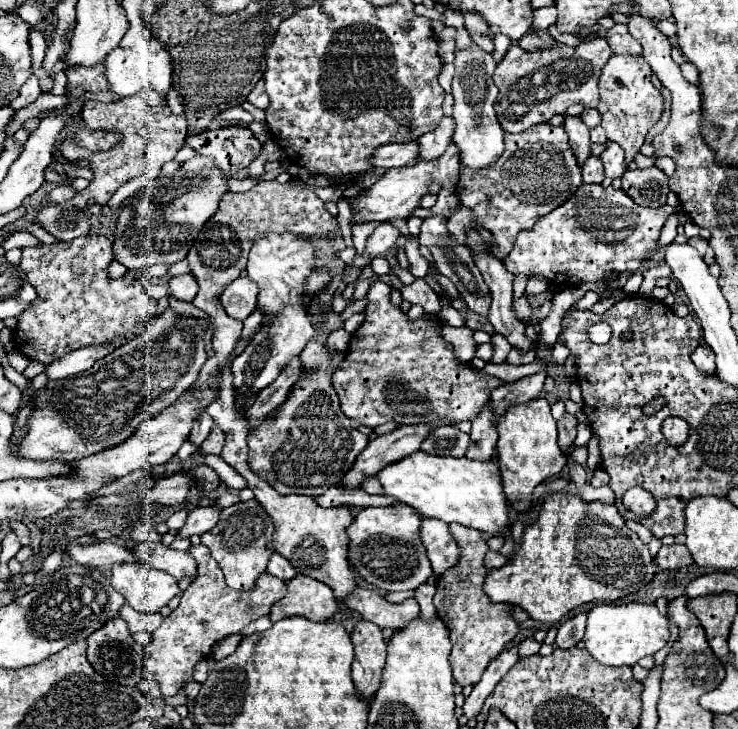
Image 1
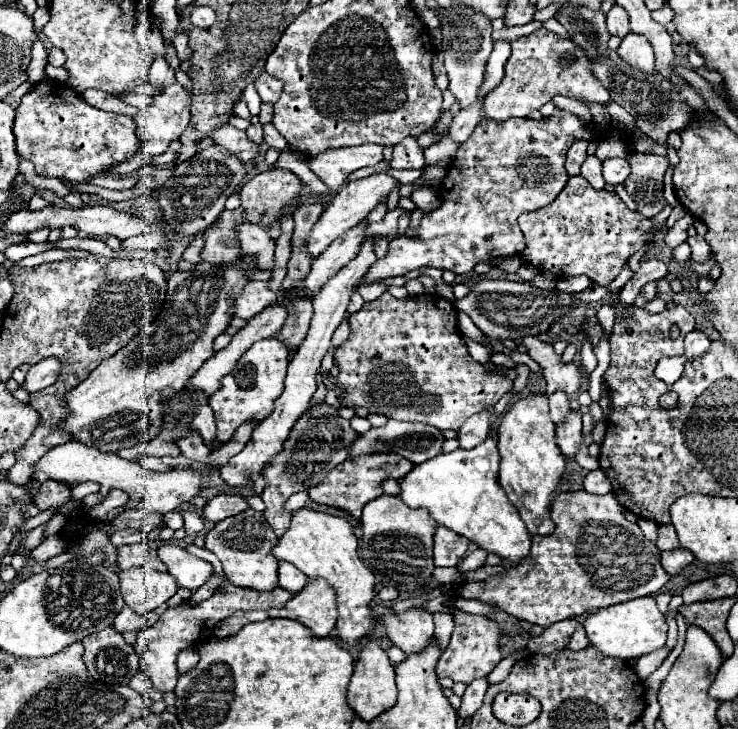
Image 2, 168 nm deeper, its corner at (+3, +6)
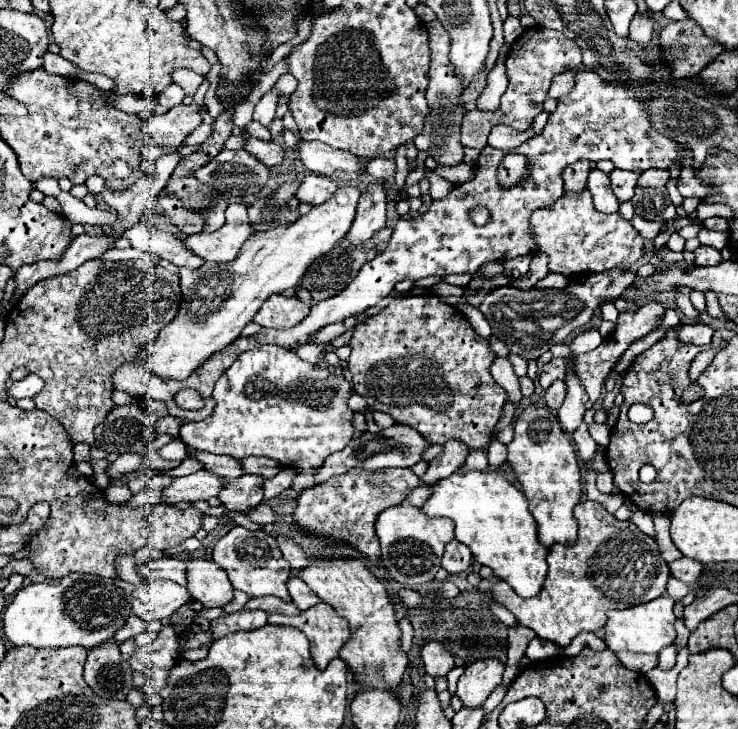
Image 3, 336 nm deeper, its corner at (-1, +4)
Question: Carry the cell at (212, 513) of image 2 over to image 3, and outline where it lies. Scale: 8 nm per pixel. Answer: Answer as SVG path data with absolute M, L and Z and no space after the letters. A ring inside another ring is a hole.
M262 502L262 504L256 506L254 510L250 510L250 514L244 514L244 516L246 516L248 520L260 524L260 526L274 522L274 512L272 512L272 508L270 508L266 502Z

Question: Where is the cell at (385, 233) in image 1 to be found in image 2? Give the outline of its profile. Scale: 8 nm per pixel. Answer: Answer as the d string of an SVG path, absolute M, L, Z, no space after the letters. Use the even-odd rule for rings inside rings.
M372 238L368 242L362 244L362 250L358 252L358 256L346 264L336 276L332 276L328 280L328 284L322 288L322 292L318 292L314 296L314 316L310 322L310 330L306 340L300 344L298 354L294 354L290 366L288 366L288 376L286 376L286 388L282 392L282 396L276 400L276 408L274 412L262 422L258 424L258 428L252 432L250 442L244 446L244 450L236 456L232 456L222 468L220 468L220 478L236 488L236 486L246 486L250 484L254 474L260 474L268 464L272 464L274 456L278 452L282 452L282 444L288 438L292 426L296 424L296 420L302 416L302 412L306 412L310 398L316 392L316 370L320 368L320 360L322 356L330 350L330 338L334 334L334 330L340 326L340 322L344 320L346 314L346 306L350 302L350 296L354 292L354 286L360 282L360 278L368 272L370 264L374 264L376 256L372 250Z

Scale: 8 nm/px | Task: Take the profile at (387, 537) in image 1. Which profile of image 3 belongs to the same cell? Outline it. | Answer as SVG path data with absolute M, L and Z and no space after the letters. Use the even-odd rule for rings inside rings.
M402 502L378 514L376 534L380 540L380 560L384 568L402 586L416 588L420 584L428 584L430 580L434 580L434 574L440 568L444 546L454 538L454 522L450 522L448 518L430 518L422 514L420 508Z

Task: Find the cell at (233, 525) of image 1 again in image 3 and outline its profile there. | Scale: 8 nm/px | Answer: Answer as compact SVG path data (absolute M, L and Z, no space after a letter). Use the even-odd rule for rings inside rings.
M232 526L232 530L216 542L212 550L212 560L228 572L230 584L236 590L246 592L250 598L272 594L282 598L284 602L290 602L290 594L286 590L286 580L290 578L290 564L278 550L276 540L264 530L248 530L244 526Z

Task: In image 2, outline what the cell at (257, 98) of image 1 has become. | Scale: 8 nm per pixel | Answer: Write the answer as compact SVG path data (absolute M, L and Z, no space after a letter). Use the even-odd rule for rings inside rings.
M264 72L264 74L256 80L256 90L258 90L262 102L274 104L274 102L278 102L278 96L282 94L284 84L282 84L282 80L278 80L278 78L274 78L274 76L270 76L270 74Z

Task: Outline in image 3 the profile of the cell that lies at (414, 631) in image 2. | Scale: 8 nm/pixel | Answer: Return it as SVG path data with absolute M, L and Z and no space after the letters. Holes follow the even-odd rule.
M426 640L420 646L420 658L424 662L424 670L434 678L446 676L450 672L450 668L454 668L454 660L452 660L450 652L438 640Z

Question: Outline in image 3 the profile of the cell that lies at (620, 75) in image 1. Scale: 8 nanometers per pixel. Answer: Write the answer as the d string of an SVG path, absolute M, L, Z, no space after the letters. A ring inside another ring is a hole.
M634 16L630 22L630 38L642 46L648 46L652 42L654 32L654 20L648 16Z

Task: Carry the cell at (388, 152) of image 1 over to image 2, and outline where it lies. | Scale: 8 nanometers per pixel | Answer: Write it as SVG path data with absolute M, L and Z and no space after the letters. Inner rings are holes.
M362 144L352 148L330 148L318 156L308 158L308 168L330 188L338 190L348 174L364 166L374 166L382 162L384 146Z

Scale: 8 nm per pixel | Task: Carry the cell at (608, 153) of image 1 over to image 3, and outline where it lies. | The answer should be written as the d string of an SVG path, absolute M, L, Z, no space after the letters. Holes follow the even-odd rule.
M614 168L610 172L610 180L612 180L612 190L616 194L616 198L622 200L630 200L634 196L634 186L638 180L638 174L630 172L630 170L618 170Z

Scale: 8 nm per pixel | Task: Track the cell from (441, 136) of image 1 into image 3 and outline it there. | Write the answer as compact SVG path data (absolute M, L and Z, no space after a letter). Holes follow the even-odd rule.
M372 158L366 164L366 172L374 178L384 178L390 180L396 174L396 162L388 158Z

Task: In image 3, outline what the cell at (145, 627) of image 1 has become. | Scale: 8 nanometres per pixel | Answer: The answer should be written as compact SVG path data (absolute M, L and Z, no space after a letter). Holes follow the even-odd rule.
M130 616L130 618L126 620L126 624L114 634L114 640L116 640L116 642L124 642L124 640L128 640L128 638L136 638L138 634L142 634L142 632L146 630L146 626L148 626L146 620L138 618L138 616Z

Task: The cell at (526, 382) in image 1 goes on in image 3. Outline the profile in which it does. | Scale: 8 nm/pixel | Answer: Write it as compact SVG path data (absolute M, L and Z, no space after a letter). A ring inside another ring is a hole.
M450 440L444 450L430 462L430 468L424 476L420 476L420 480L424 484L434 484L438 482L438 478L446 478L450 476L454 470L458 470L466 456L470 454L470 446L466 446L464 442L458 442L458 440Z

